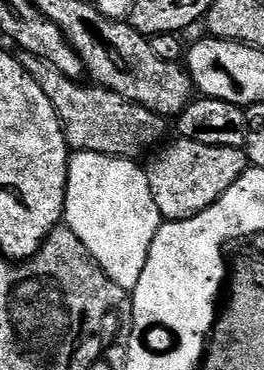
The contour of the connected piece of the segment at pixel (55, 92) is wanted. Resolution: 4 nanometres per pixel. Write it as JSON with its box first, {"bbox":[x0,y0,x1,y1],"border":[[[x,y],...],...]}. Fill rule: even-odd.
{"bbox":[19,51,168,158],"border":[[[21,51],[19,58],[23,69],[35,77],[39,89],[47,93],[47,101],[55,105],[55,113],[61,122],[65,140],[73,151],[87,153],[103,153],[117,158],[138,158],[147,149],[158,146],[168,123],[166,118],[157,115],[145,106],[139,106],[127,98],[120,97],[114,91],[105,87],[90,85],[71,77],[63,77],[51,61],[43,61],[43,57],[35,57],[31,53]],[[86,83],[86,84],[85,84]],[[89,86],[89,87],[88,87]],[[161,139],[161,140],[160,140]]]}

